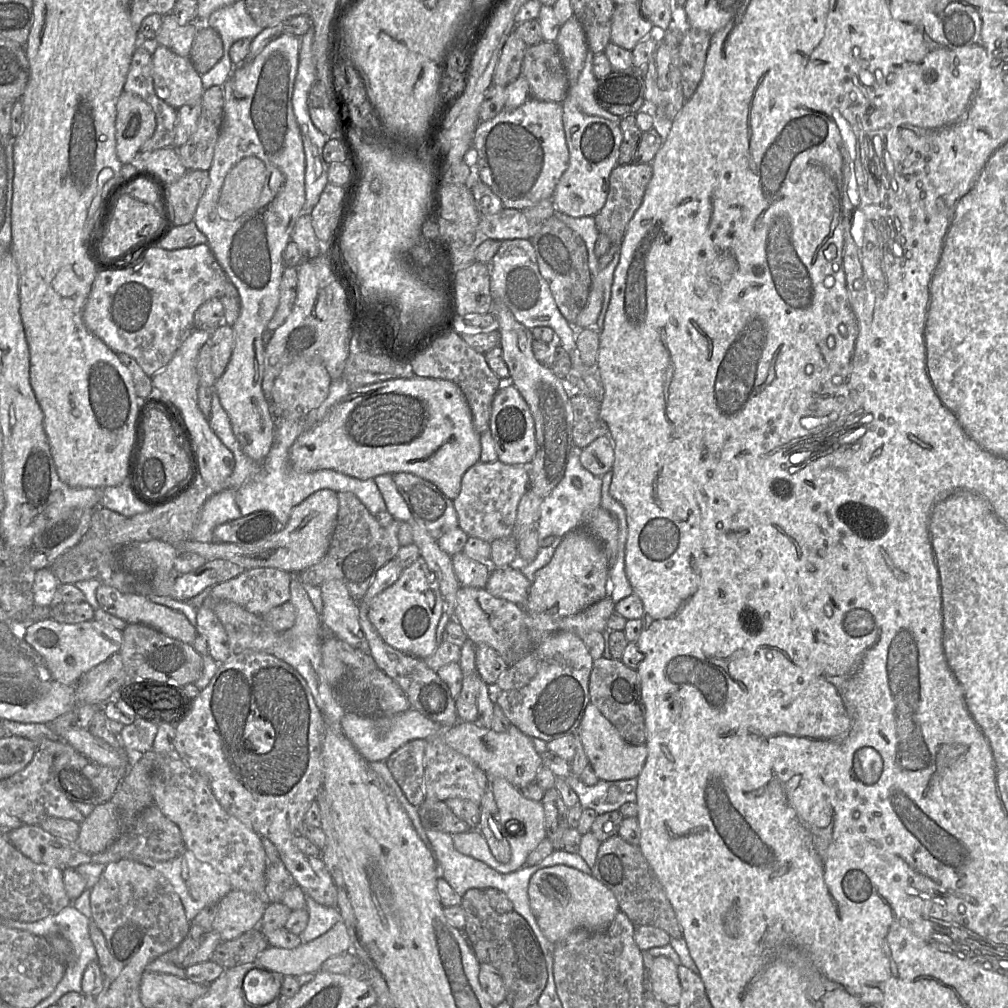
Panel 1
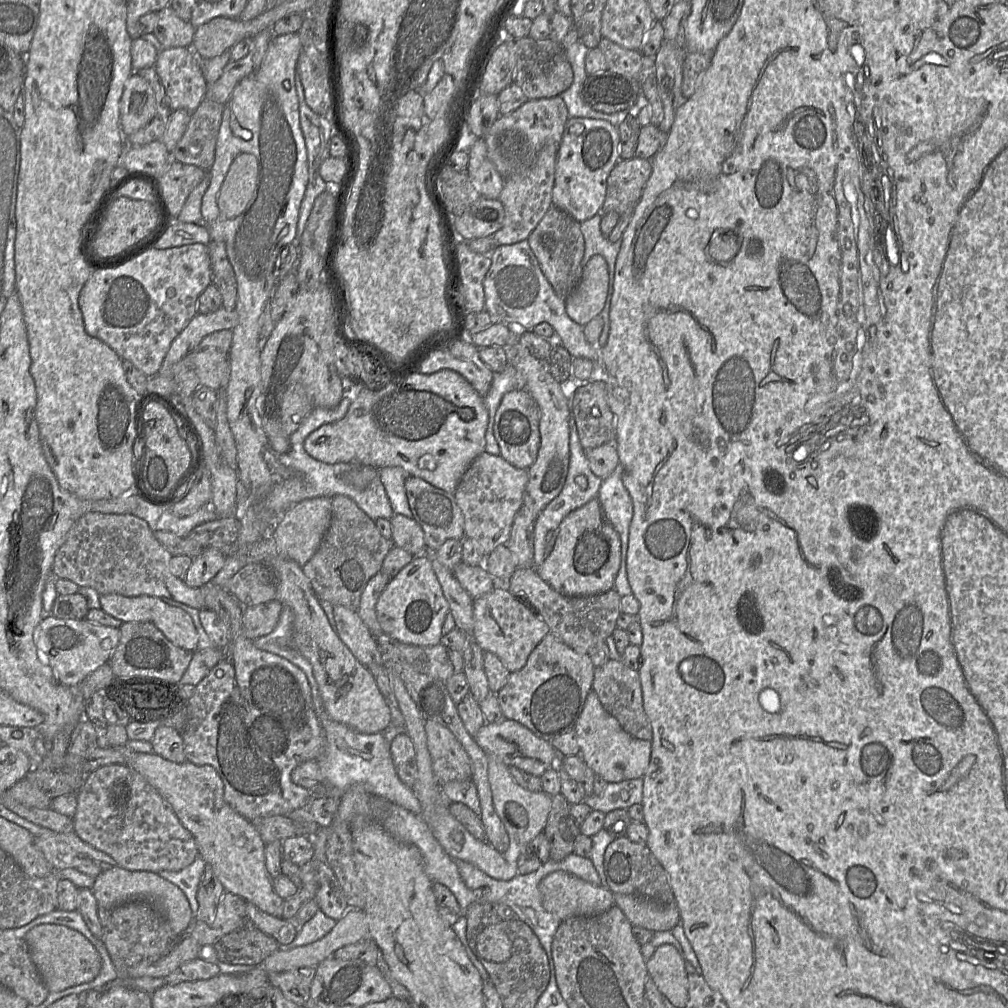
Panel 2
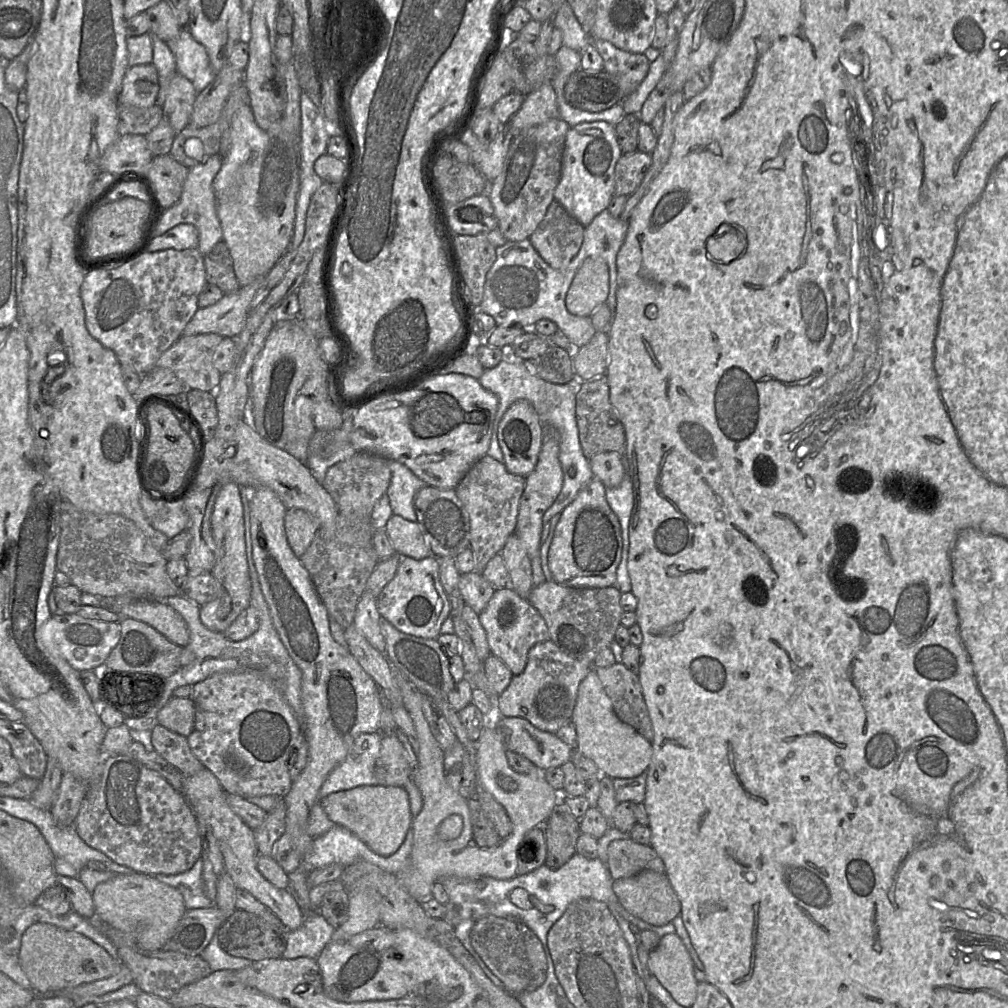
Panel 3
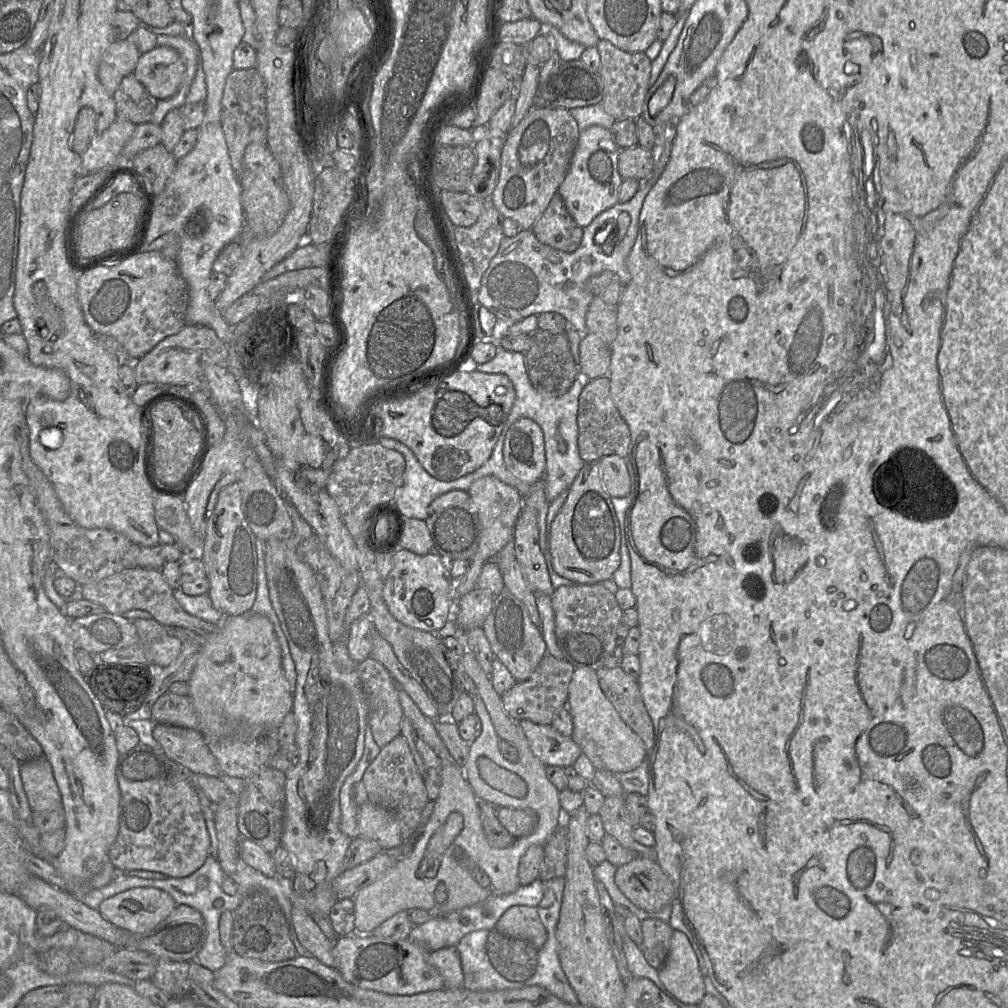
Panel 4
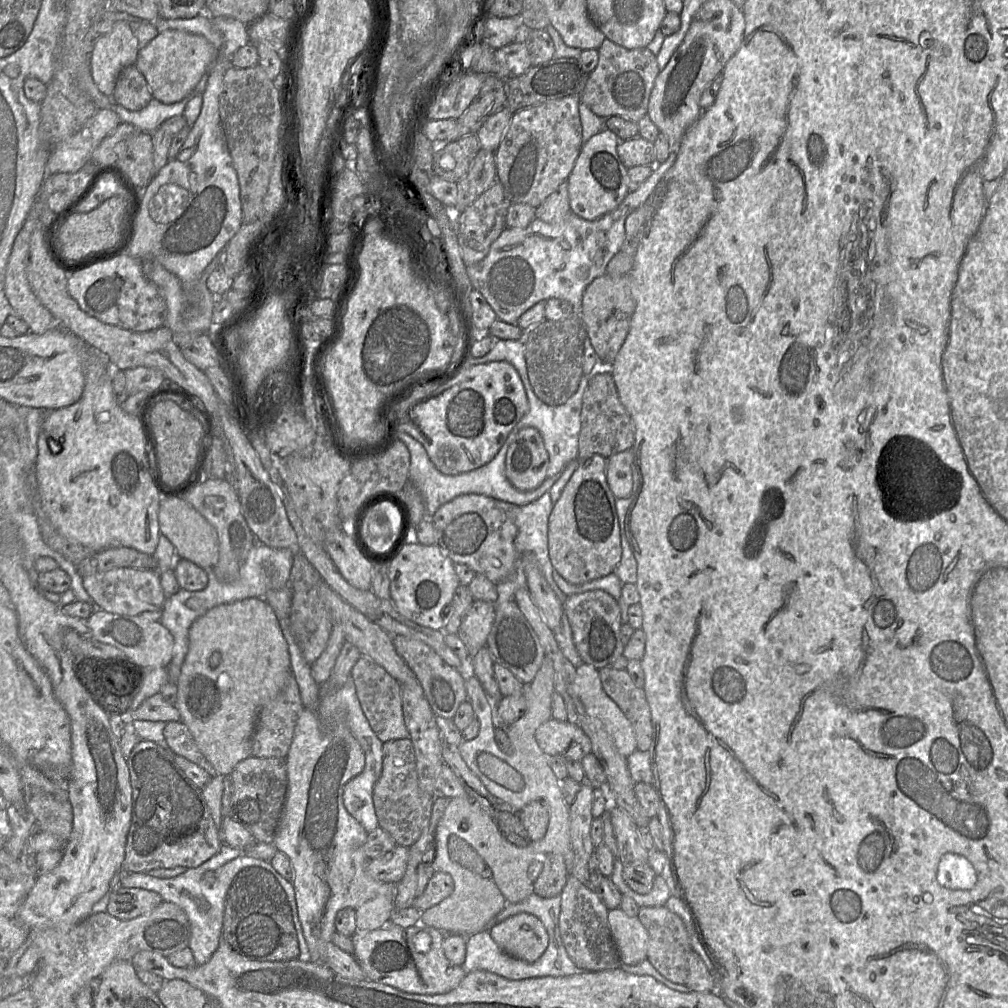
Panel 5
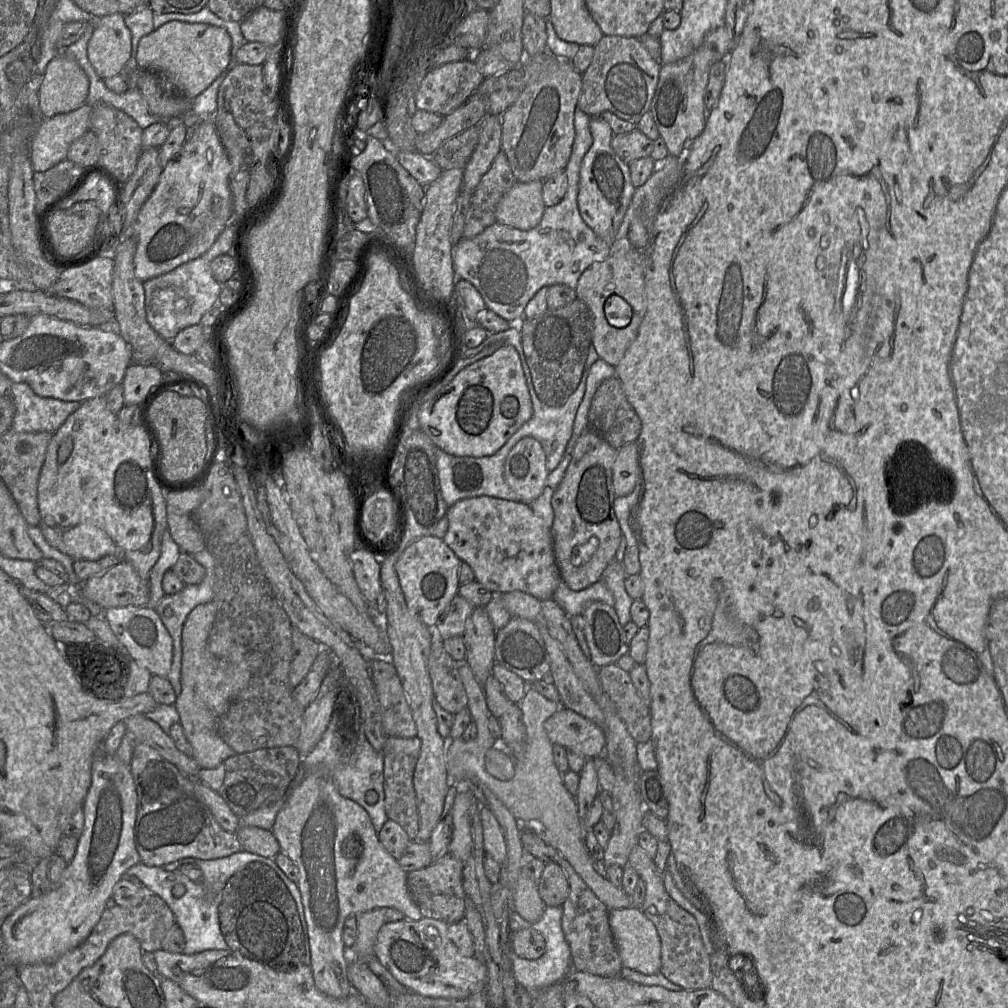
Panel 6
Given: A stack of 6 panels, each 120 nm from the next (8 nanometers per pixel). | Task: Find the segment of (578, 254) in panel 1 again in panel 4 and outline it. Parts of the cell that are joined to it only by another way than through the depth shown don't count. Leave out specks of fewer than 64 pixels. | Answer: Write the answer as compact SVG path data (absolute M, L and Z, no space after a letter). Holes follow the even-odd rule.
M558 193L531 230L542 244L566 253L575 252L583 237L583 228L572 218Z

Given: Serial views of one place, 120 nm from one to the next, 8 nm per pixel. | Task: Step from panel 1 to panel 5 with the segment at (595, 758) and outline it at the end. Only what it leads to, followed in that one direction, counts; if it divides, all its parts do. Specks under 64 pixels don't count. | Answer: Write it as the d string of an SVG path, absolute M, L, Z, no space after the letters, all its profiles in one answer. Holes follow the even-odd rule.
M585 663L576 668L574 692L586 712L603 723L622 756L628 758L637 750L632 724L604 691L597 668Z

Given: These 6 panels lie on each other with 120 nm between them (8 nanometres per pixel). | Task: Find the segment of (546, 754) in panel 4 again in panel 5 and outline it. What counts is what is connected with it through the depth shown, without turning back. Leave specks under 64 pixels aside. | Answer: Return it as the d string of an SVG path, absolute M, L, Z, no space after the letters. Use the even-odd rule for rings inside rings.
M546 721L537 728L535 739L549 757L560 756L566 760L581 761L592 751L590 738L579 726L568 721Z

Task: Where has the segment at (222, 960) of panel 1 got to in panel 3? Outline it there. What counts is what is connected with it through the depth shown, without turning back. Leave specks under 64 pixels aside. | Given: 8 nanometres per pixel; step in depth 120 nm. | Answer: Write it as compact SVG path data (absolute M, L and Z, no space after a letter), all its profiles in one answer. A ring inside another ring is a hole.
M236 909L217 930L221 949L233 957L250 961L281 958L285 934L276 933L260 917Z

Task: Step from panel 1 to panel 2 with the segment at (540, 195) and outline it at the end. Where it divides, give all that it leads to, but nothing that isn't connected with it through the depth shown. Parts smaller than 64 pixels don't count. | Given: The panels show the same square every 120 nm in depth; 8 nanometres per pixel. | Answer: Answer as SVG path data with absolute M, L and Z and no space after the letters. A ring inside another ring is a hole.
M560 96L528 100L510 114L501 115L484 135L487 155L504 179L520 175L533 165L547 143L560 145L569 118L566 104Z

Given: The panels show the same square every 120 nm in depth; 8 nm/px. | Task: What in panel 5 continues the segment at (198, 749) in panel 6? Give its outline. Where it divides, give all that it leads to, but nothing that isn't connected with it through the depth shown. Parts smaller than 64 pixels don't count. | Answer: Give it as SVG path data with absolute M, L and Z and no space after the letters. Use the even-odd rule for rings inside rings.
M256 597L246 598L228 604L221 604L211 608L192 623L188 632L188 638L188 652L182 664L180 677L177 683L178 694L175 706L180 713L180 721L188 727L198 748L209 760L217 773L220 775L230 775L239 762L252 756L252 736L260 708L283 690L291 675L288 645L274 610L264 599Z

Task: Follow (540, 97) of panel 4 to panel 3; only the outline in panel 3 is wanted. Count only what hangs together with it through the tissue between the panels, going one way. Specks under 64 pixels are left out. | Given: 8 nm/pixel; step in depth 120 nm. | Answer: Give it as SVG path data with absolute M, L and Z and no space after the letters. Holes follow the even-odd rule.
M582 68L569 76L564 95L572 107L593 113L622 104L627 98L614 75L605 70L586 71Z

